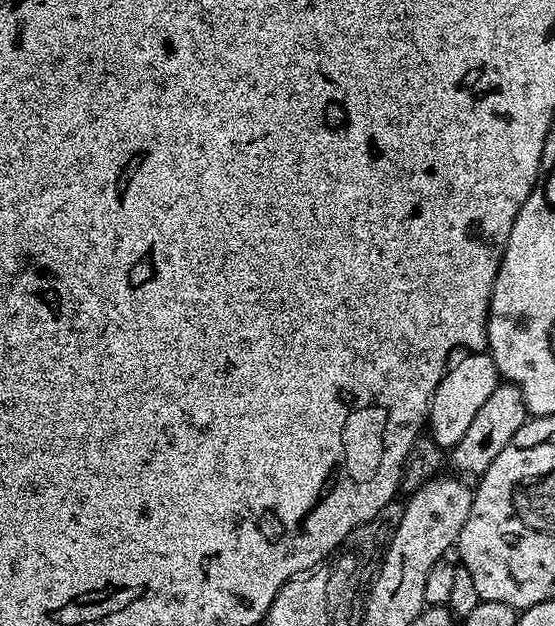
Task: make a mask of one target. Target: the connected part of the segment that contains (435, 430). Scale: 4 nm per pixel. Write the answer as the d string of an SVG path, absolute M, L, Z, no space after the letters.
M469 351L464 355L466 357L459 358L460 356L458 356L446 368L439 387L429 404L428 432L445 451L452 450L453 446L459 443L459 439L463 439L463 434L466 433L467 427L471 427L475 415L479 412L479 407L483 407L483 403L487 403L491 391L495 391L495 387L499 384L497 364L493 362L492 353Z

